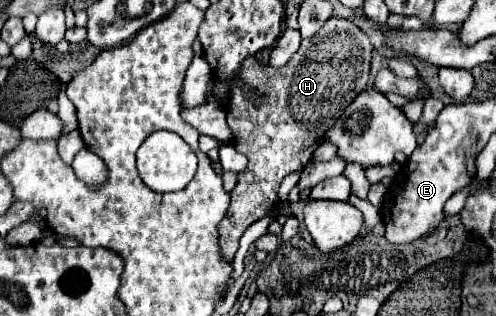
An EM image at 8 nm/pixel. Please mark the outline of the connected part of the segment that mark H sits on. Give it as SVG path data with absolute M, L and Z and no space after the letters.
M331 18L331 22L327 22L327 26L319 30L319 34L305 38L301 42L301 48L297 50L297 54L283 68L261 66L255 58L247 58L247 62L243 62L243 68L237 80L249 84L255 90L265 90L265 100L263 104L253 106L251 102L247 102L247 98L243 98L241 88L235 86L233 96L229 100L229 108L227 108L227 124L233 130L233 144L237 146L237 151L247 156L249 166L245 172L237 176L237 184L229 192L231 204L227 208L225 218L219 224L219 246L221 246L221 254L225 262L233 260L243 232L253 222L263 218L267 208L279 200L277 190L279 190L281 180L287 174L303 170L307 166L313 152L319 148L319 142L323 142L325 132L337 122L337 118L345 112L345 108L365 90L367 78L369 78L371 52L373 52L373 44L369 36L357 24L353 24L347 18Z

